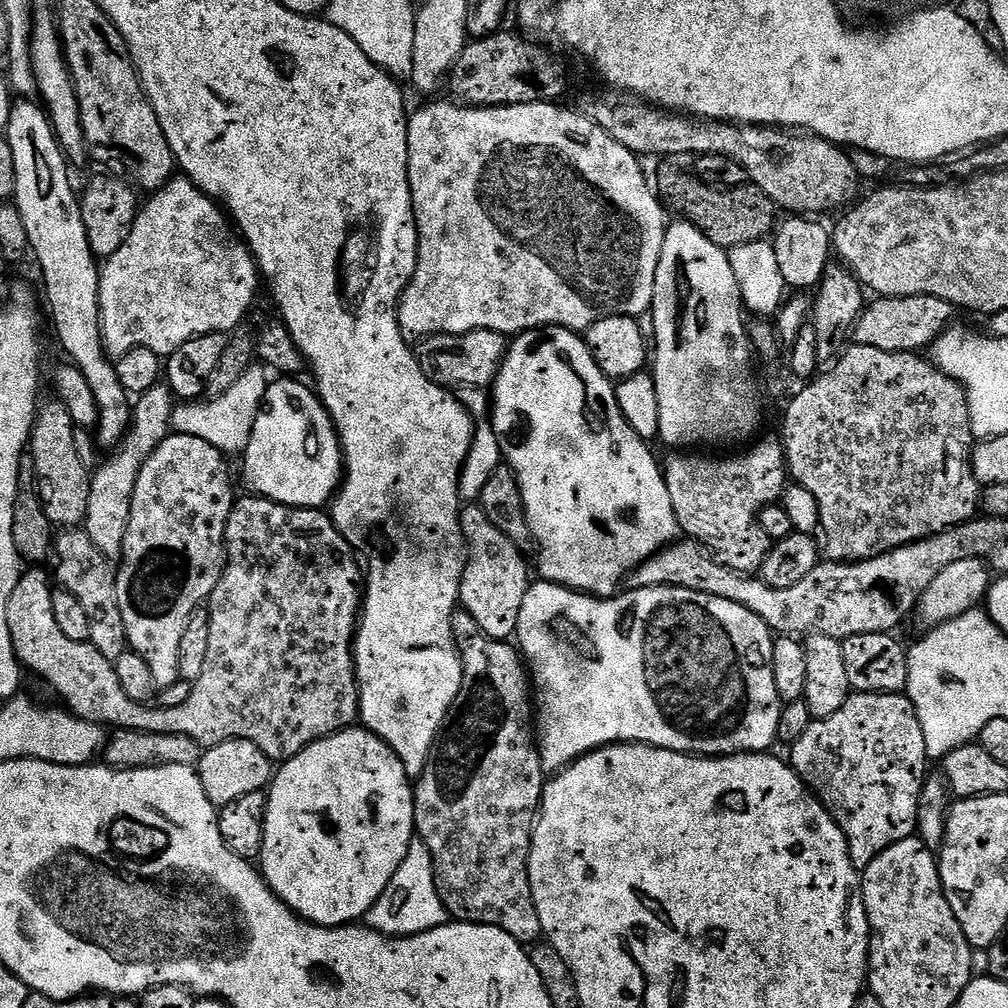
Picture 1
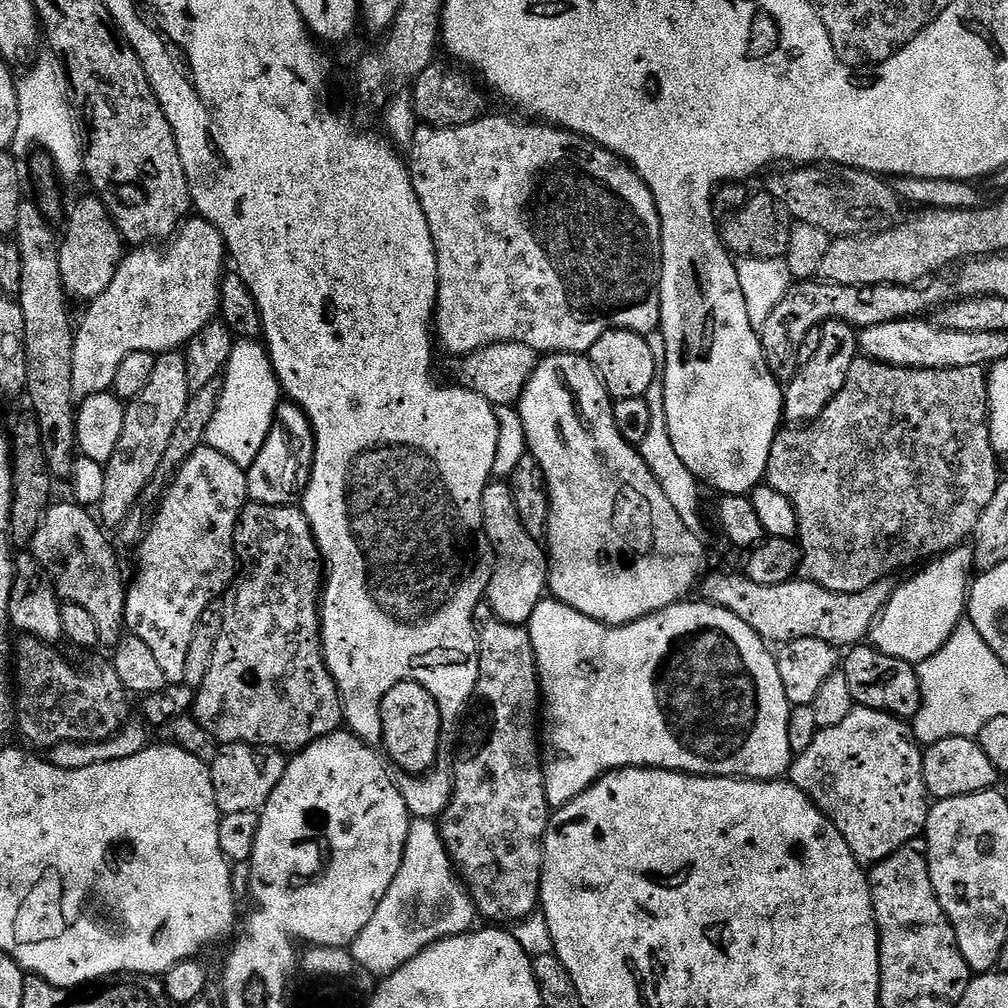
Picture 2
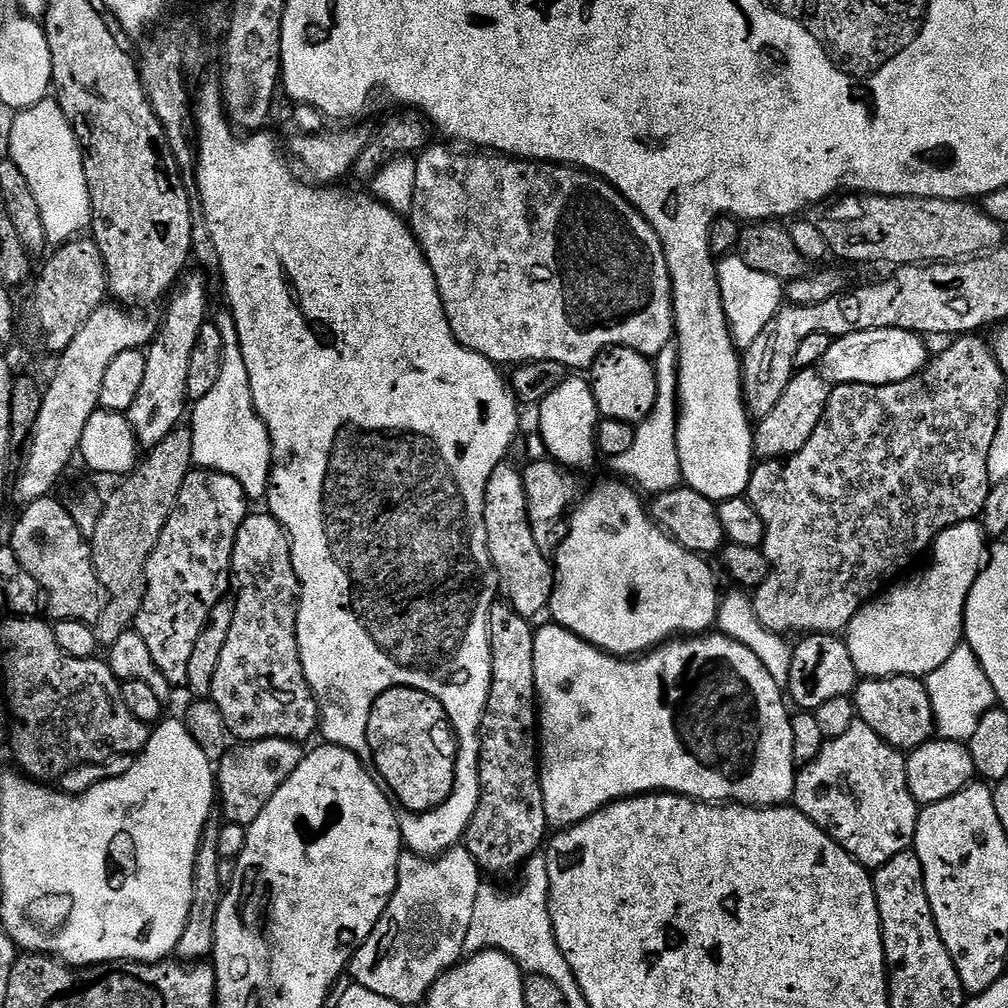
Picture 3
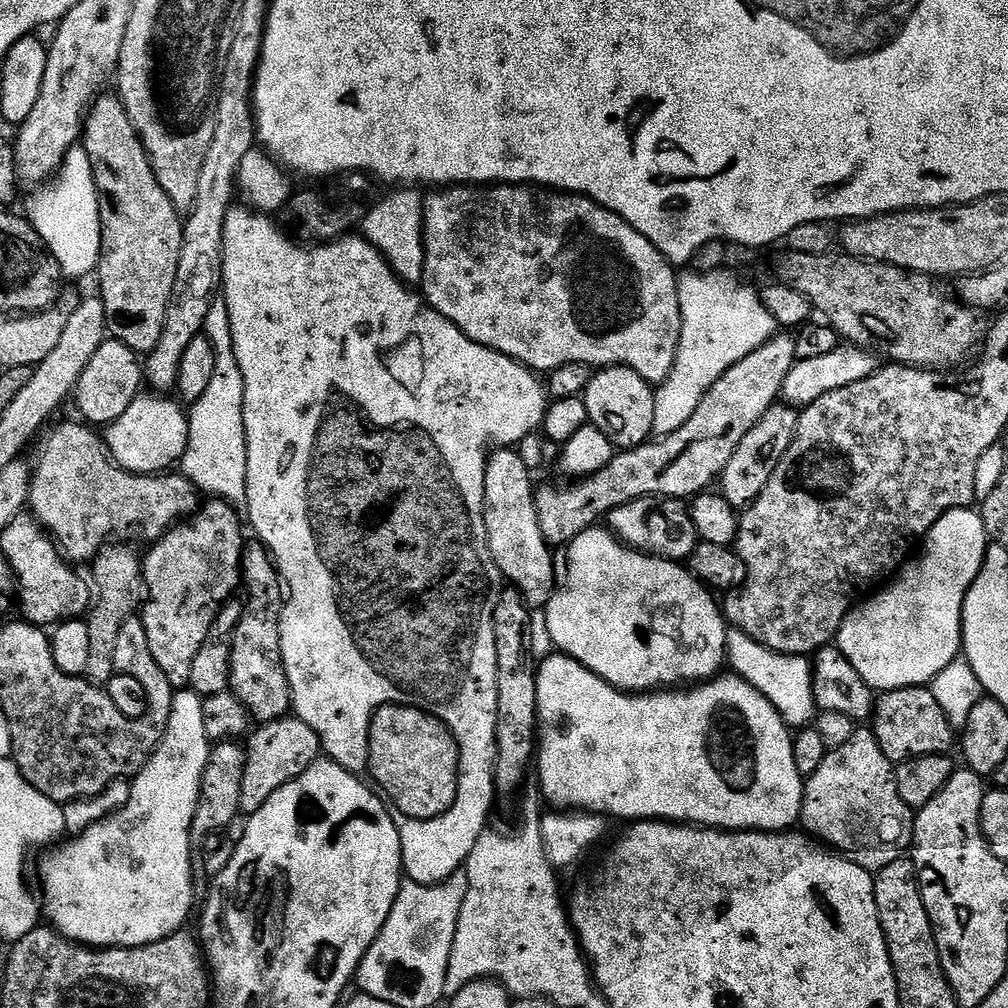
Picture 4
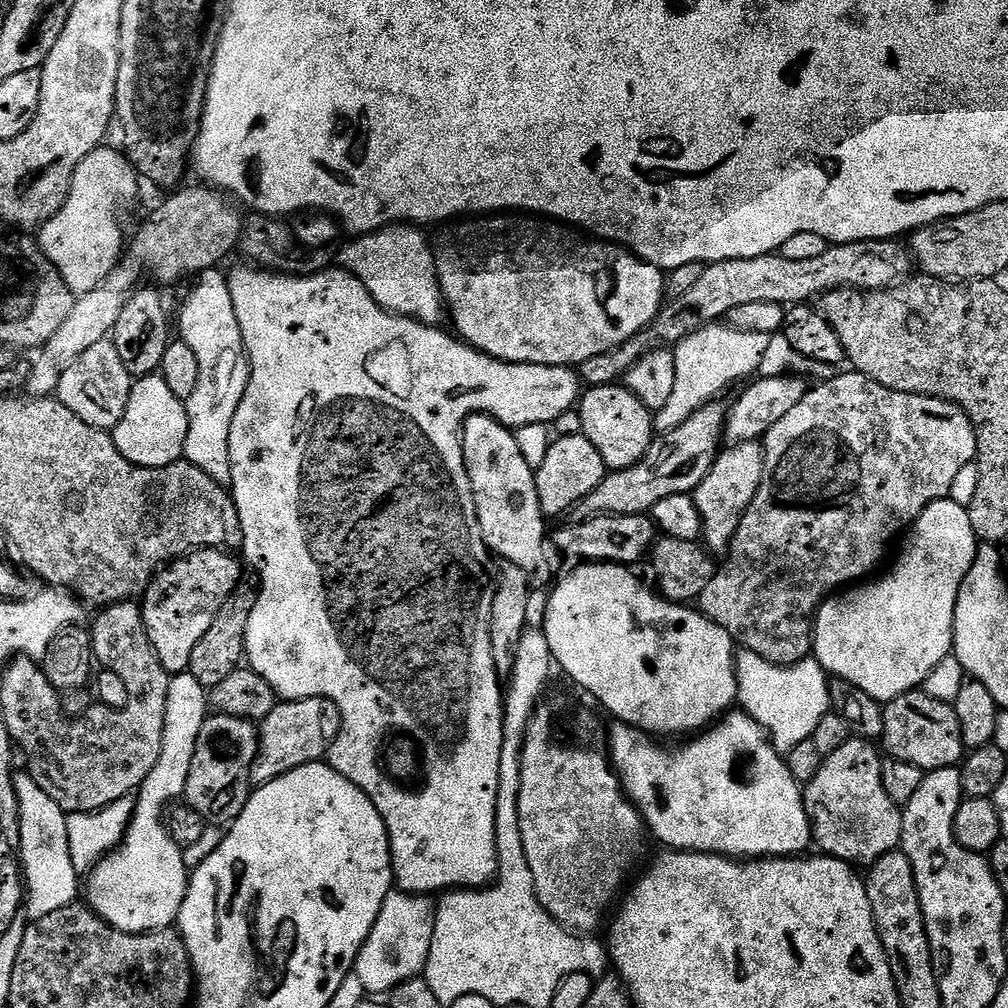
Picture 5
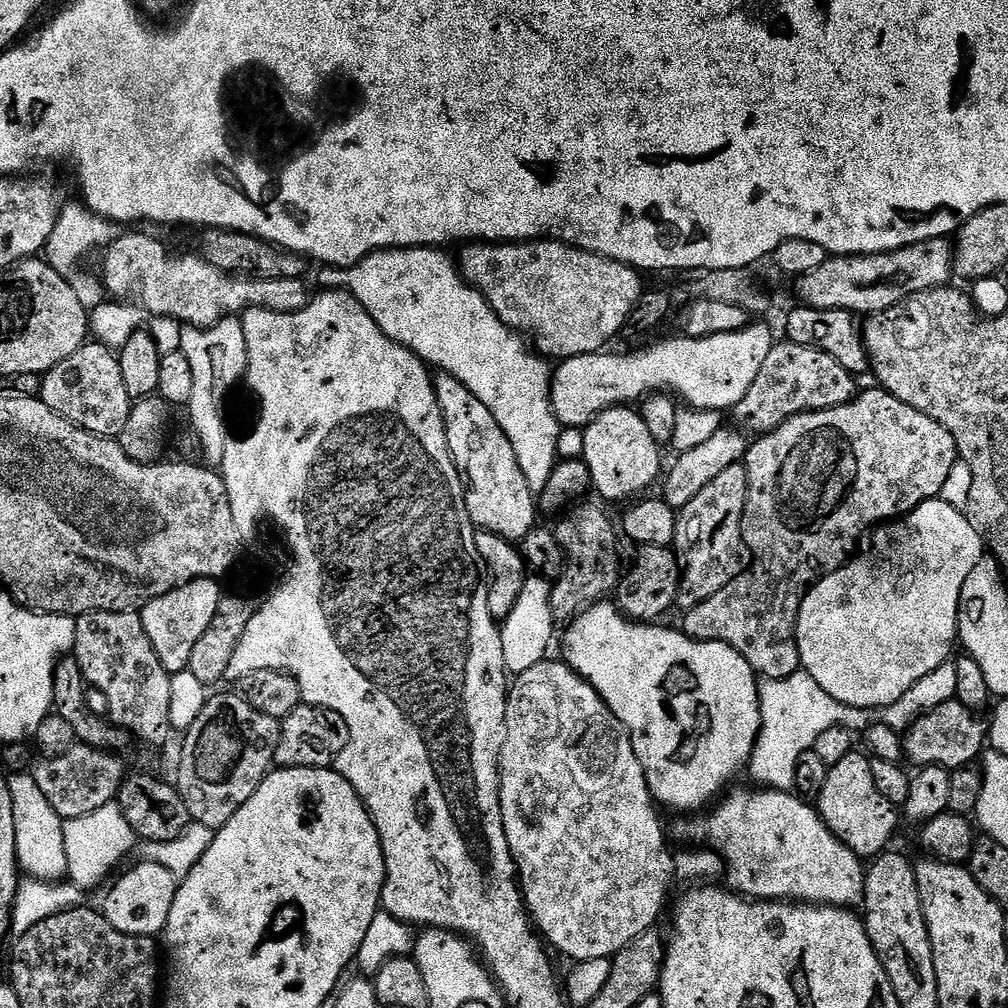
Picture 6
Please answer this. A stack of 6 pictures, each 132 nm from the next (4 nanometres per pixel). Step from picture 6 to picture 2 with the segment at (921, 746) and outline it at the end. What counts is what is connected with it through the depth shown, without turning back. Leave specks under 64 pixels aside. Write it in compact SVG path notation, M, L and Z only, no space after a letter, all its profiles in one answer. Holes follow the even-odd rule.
M874 646L864 647L849 647L842 660L842 679L850 688L853 705L888 712L891 716L901 718L915 717L920 709L920 688L916 668L906 660L890 658Z

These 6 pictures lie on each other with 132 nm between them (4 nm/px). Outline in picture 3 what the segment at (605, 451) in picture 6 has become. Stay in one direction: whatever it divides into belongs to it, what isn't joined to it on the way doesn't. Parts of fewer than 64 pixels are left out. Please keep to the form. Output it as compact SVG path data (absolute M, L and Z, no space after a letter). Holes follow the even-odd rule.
M626 346L608 348L594 361L590 369L590 383L601 417L624 420L633 426L643 423L658 396L655 363L638 350L630 350Z

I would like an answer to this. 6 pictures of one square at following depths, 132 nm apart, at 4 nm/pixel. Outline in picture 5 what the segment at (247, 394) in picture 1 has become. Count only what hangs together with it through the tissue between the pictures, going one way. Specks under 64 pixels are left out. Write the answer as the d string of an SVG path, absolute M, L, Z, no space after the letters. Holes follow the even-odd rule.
M219 267L199 273L196 289L184 300L180 308L179 339L194 350L198 358L198 390L188 399L188 433L183 459L206 470L214 482L228 486L232 483L230 466L230 422L234 410L242 402L248 385L249 362L244 349L238 314L234 314L234 298L230 294L227 275Z

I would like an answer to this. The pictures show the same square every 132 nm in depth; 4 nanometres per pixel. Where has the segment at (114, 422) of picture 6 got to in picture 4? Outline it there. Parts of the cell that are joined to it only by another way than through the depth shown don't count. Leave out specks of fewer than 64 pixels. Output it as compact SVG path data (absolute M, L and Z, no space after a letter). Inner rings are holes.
M108 338L98 346L94 358L82 370L76 383L74 401L80 407L85 421L92 426L107 426L126 414L126 406L134 402L142 392L142 360L137 353L122 342ZM141 384L141 388L140 388Z

